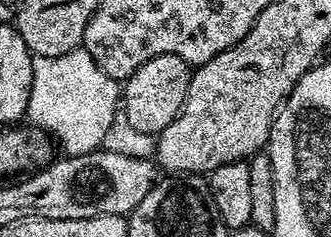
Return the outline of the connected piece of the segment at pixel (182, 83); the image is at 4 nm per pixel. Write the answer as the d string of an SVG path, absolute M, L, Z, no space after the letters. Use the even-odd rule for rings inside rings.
M172 54L153 56L153 60L141 64L141 68L134 70L121 86L121 111L128 117L129 124L138 133L154 136L160 134L169 124L173 124L183 107L192 73L188 62L181 60L181 56Z

